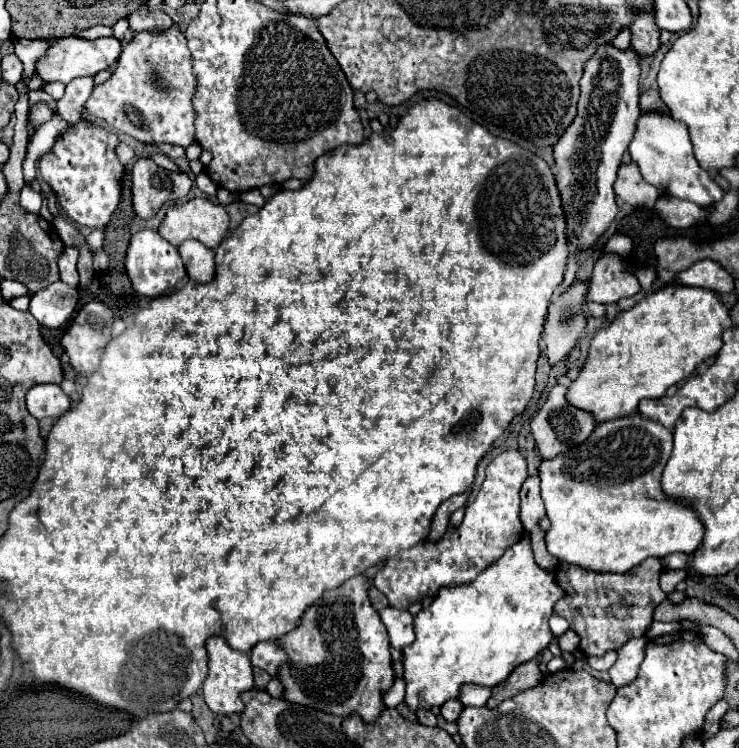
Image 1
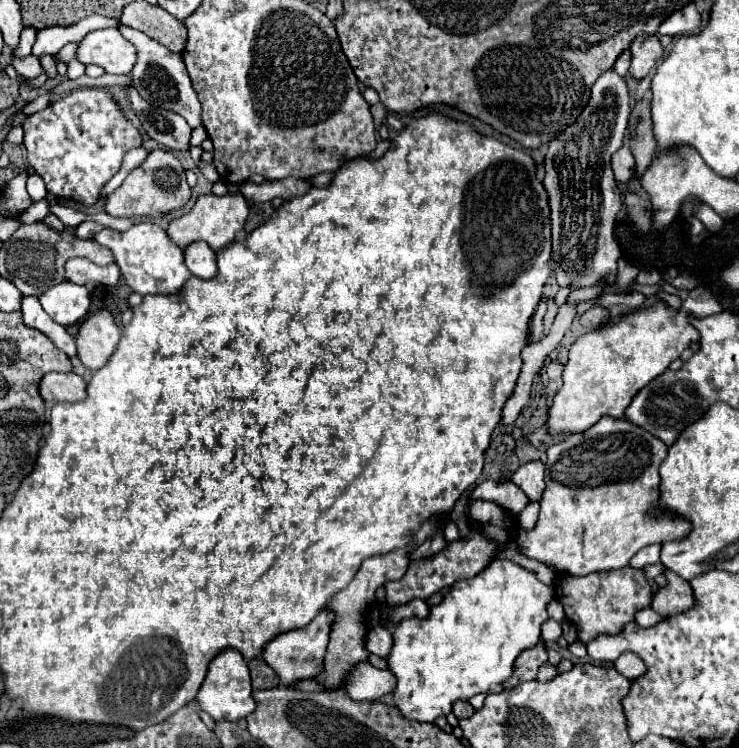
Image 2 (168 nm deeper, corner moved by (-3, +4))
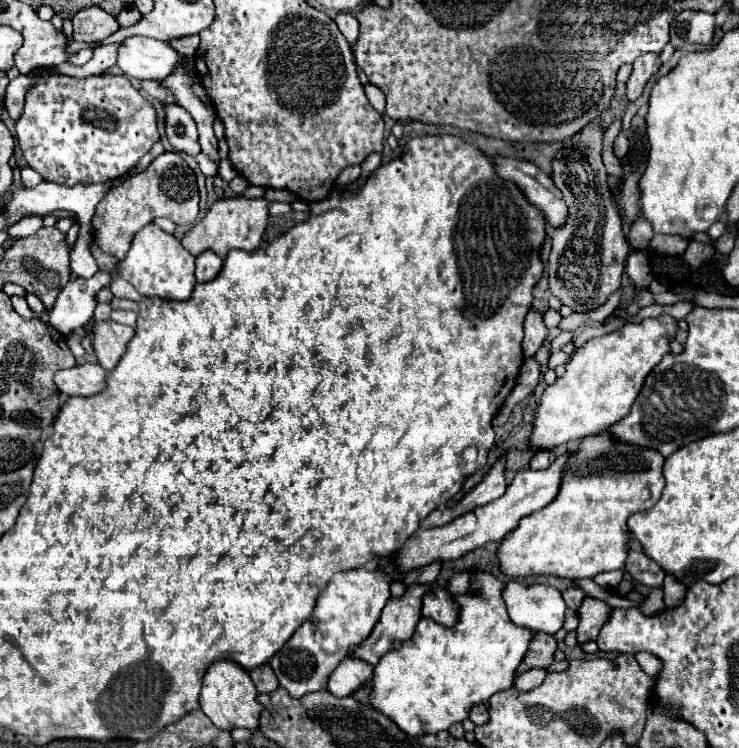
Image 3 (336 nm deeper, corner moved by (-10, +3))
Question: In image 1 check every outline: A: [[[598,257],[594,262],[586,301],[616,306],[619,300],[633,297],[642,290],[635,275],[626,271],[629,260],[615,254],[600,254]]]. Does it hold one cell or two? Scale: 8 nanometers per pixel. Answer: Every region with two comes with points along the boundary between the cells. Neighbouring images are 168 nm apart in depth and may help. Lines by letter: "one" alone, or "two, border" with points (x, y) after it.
A: one

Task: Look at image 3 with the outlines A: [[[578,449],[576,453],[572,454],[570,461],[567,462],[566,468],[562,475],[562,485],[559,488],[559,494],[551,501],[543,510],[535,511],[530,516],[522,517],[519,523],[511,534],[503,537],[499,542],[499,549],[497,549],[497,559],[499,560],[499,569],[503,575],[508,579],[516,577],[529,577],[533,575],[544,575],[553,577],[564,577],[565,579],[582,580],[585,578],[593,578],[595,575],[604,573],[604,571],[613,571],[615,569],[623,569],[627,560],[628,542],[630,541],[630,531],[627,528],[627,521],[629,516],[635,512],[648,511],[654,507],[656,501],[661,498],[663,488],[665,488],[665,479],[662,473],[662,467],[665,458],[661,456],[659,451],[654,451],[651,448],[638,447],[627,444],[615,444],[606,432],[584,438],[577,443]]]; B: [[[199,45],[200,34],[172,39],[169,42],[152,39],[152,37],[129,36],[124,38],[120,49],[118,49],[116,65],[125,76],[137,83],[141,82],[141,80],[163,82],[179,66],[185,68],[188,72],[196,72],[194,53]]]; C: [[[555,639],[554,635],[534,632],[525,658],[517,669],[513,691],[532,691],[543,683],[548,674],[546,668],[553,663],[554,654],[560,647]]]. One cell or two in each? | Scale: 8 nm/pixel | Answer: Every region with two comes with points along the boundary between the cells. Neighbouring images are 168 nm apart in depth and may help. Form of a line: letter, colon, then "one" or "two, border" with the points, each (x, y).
A: one
B: two, border (168, 43), (179, 52), (193, 56)
C: two, border (545, 669), (533, 667), (516, 676)

